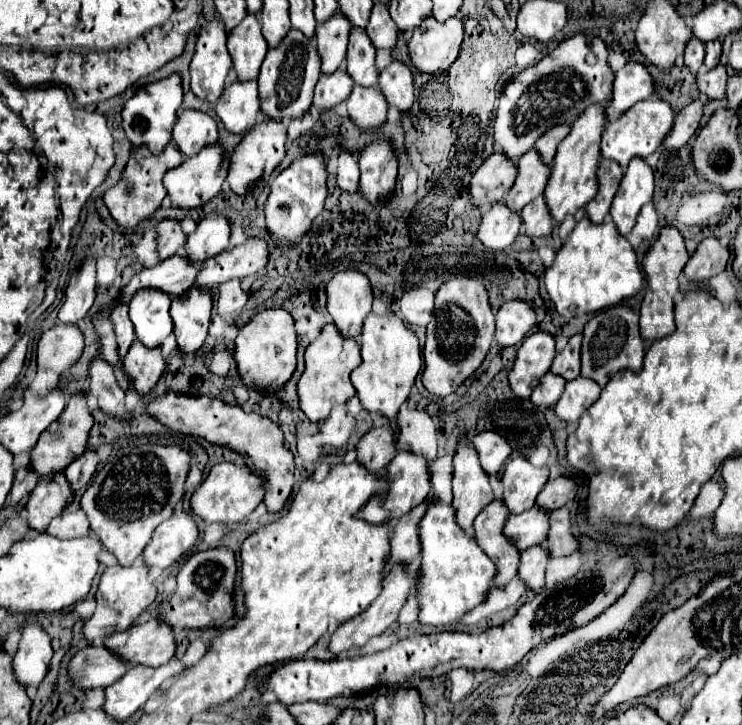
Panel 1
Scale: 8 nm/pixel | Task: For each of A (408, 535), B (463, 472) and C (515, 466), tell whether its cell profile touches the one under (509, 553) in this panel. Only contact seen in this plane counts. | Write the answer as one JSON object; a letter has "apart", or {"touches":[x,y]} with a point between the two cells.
{"A":"apart","B":{"touches":[479,512]},"C":{"touches":[506,506]}}

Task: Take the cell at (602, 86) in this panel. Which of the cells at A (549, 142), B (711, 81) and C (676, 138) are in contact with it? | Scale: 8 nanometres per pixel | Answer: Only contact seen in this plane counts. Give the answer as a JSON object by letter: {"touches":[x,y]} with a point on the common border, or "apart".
{"A":{"touches":[548,129]},"B":"apart","C":"apart"}

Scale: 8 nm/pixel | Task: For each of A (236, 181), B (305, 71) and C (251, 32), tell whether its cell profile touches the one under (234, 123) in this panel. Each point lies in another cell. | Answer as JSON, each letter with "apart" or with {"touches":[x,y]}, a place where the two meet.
{"A":{"touches":[253,126]},"B":{"touches":[259,97]},"C":{"touches":[247,80]}}

